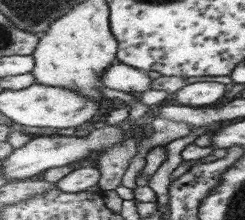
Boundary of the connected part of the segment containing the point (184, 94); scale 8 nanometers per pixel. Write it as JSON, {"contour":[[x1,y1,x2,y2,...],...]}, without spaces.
{"contour":[[203,81,186,85,176,93,180,105,191,108,205,108,219,105,227,94,227,85]]}

